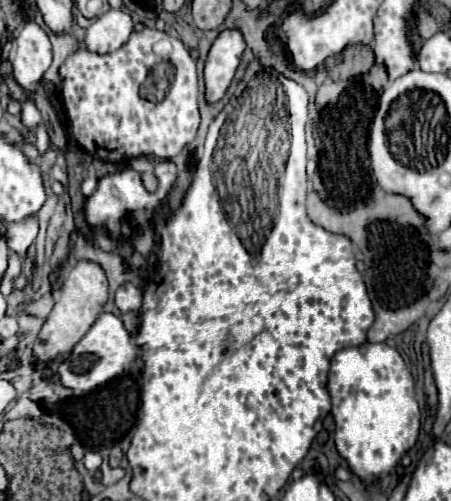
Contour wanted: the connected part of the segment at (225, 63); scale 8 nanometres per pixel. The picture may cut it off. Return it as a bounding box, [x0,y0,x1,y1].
[205,30,245,102]

